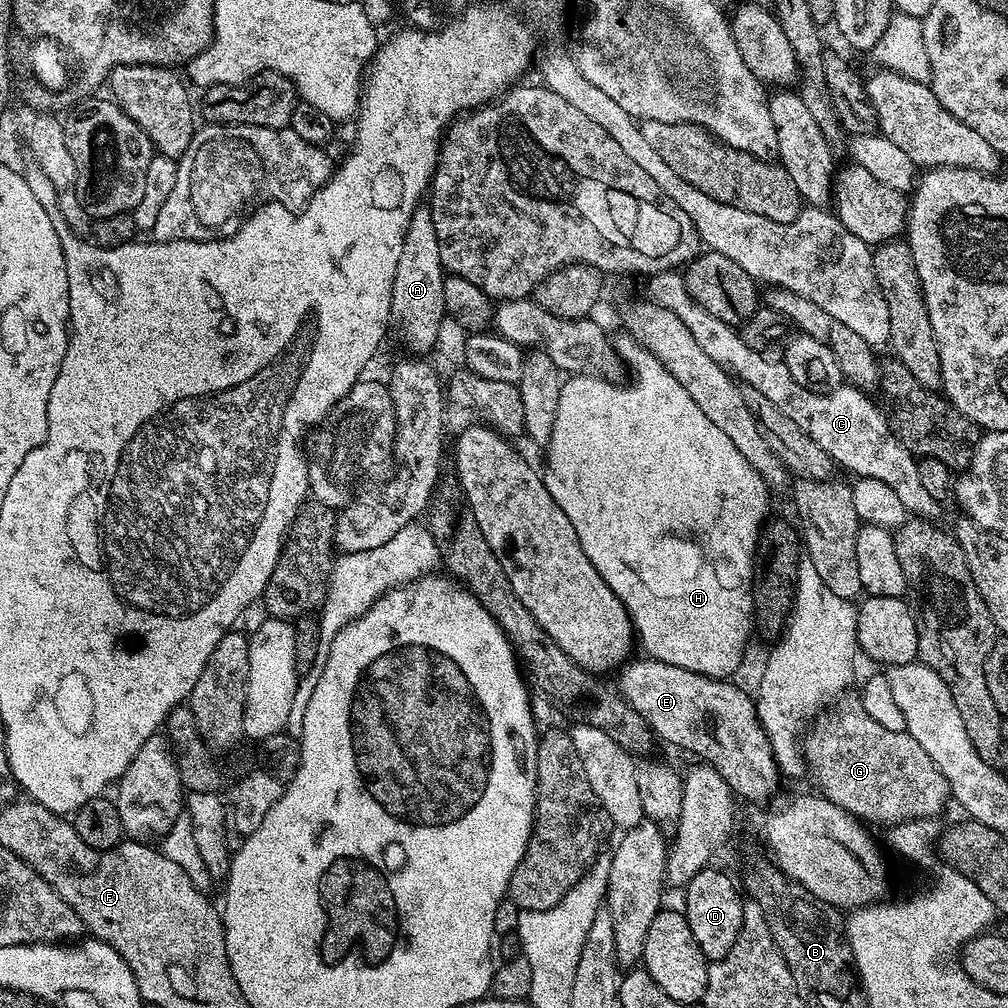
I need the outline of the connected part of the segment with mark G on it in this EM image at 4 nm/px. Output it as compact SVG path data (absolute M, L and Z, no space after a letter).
M859 706L840 708L836 716L830 717L828 721L819 720L815 721L817 724L813 726L812 733L810 728L802 740L802 759L807 771L812 771L812 776L820 787L817 788L819 795L864 822L873 820L876 824L895 826L904 823L905 820L939 817L944 803L949 803L950 800L948 783L938 766L934 766L926 750L922 750L922 746L914 742L911 734L886 730L886 726L874 722L874 718L870 718L870 714L866 714Z

